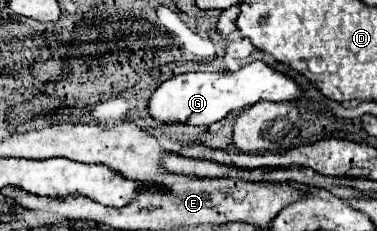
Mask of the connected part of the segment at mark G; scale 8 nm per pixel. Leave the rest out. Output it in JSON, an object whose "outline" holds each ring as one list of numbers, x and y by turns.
{"outline":[[252,61,236,73,184,73,164,81,148,101,148,115,166,125,186,123,202,127,224,119,230,111,240,111,258,101,292,101,298,95,300,89,292,79,270,69,262,61]]}

